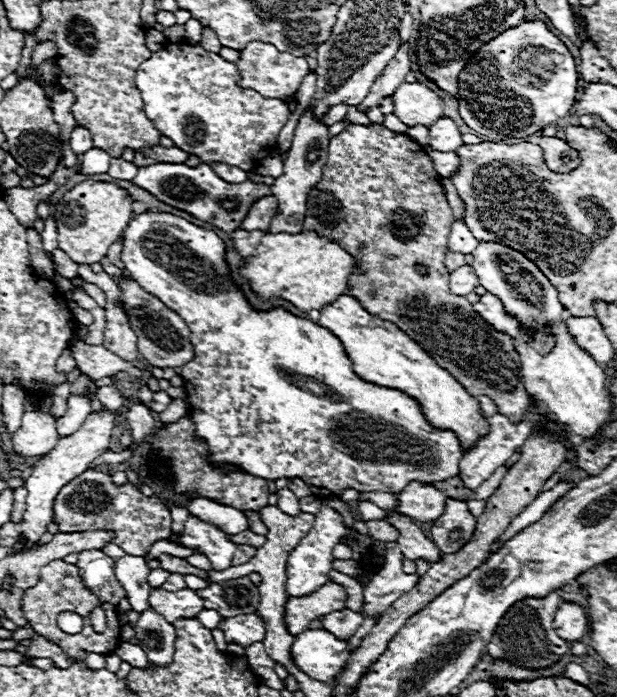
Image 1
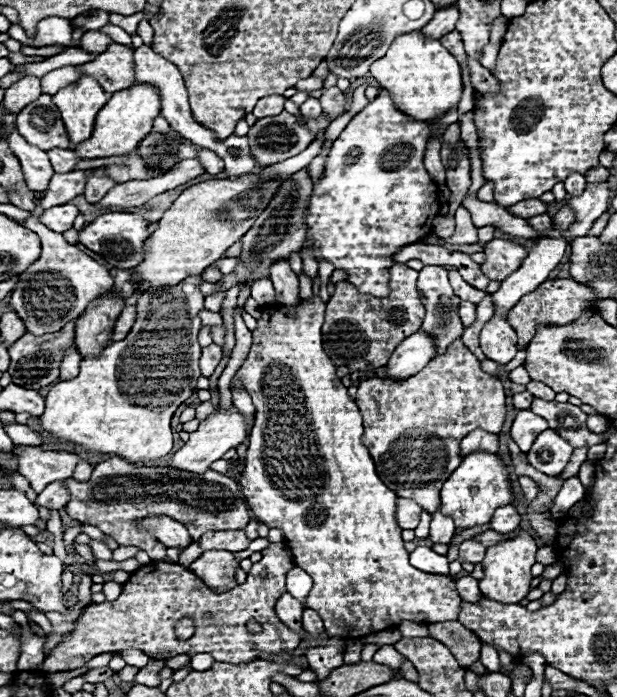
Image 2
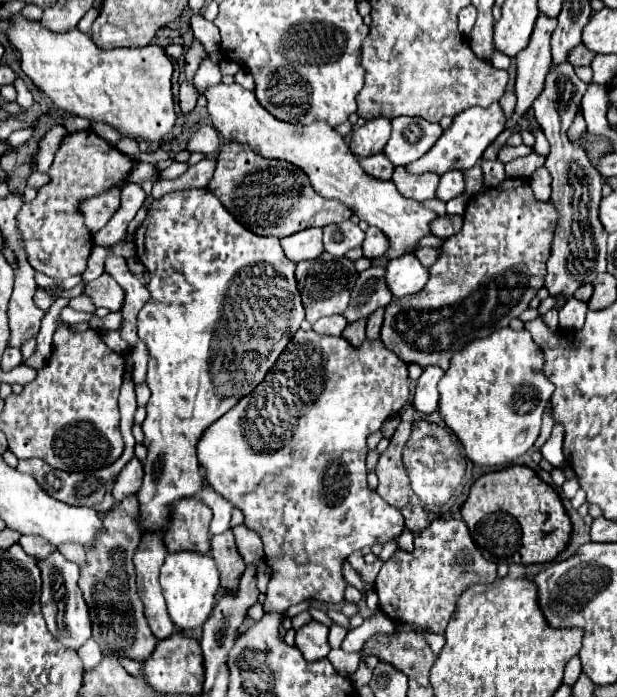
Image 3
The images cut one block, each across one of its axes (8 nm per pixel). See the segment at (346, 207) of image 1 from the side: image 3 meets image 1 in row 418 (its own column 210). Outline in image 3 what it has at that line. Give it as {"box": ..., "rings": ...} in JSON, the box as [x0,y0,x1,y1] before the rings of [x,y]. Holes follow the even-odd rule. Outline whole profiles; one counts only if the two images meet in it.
{"box":[164,498,212,554],"rings":[[[182,498],[174,504],[170,516],[170,528],[164,534],[164,544],[168,552],[198,552],[208,554],[210,550],[210,526],[212,510],[200,500]]]}

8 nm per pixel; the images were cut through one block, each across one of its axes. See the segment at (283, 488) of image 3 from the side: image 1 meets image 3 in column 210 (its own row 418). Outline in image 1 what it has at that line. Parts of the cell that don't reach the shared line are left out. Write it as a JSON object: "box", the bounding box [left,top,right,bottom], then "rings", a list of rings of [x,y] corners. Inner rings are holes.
{"box":[318,296,490,452],"rings":[[[338,296],[328,308],[322,310],[318,324],[338,336],[354,372],[362,376],[362,380],[382,384],[386,388],[398,388],[400,392],[412,396],[420,404],[428,424],[434,428],[452,430],[464,452],[474,448],[490,432],[490,424],[480,412],[478,398],[470,396],[466,388],[454,380],[454,376],[422,352],[422,348],[418,348],[418,344],[414,344],[414,340],[410,340],[400,328],[368,314],[354,296]]]}

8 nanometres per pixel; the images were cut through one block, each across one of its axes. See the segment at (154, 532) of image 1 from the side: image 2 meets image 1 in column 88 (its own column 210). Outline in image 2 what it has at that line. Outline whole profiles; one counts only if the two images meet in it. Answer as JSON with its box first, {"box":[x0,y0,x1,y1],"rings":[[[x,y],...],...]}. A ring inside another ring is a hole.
{"box":[66,456,250,562],"rings":[[[114,456],[96,464],[88,482],[68,478],[66,488],[70,490],[66,512],[74,520],[98,526],[120,546],[136,546],[148,552],[154,562],[166,558],[166,546],[158,542],[156,536],[150,536],[150,532],[142,532],[142,528],[132,524],[136,520],[160,514],[170,516],[188,528],[192,540],[198,540],[210,530],[244,530],[250,522],[250,512],[240,486],[232,478],[226,478],[214,470],[204,474],[178,472],[176,468],[168,466],[136,466],[120,456]]]}

